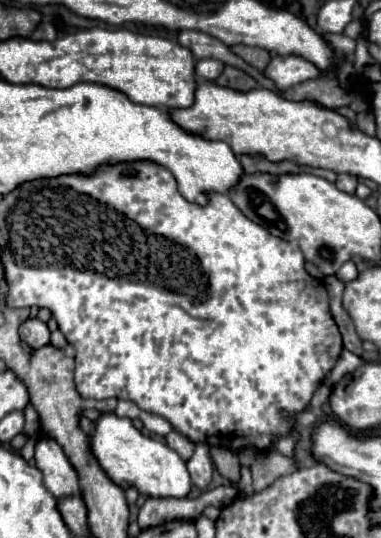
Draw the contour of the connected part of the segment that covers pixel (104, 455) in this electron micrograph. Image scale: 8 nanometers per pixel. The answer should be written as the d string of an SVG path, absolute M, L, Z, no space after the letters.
M105 413L101 419L95 421L91 449L101 469L123 489L135 487L141 495L149 497L187 497L193 487L187 465L177 451L161 441L145 437L131 425L131 419L115 417L115 413Z

